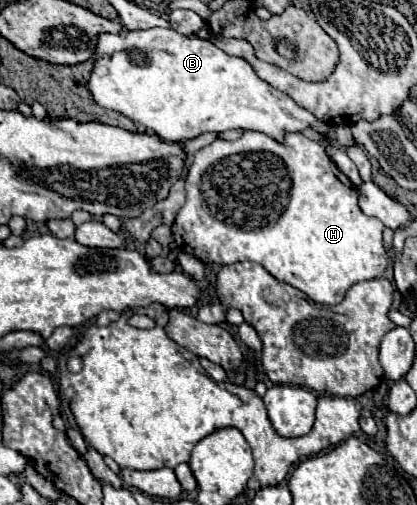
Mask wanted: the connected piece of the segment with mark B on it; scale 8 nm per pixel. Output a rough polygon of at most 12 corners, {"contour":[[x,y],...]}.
{"contour":[[161,27],[99,35],[89,89],[163,141],[329,123],[245,59]]}

